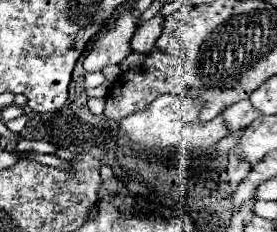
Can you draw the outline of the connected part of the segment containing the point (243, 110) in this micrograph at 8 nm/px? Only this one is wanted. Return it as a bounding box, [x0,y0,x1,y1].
[223,99,261,133]

